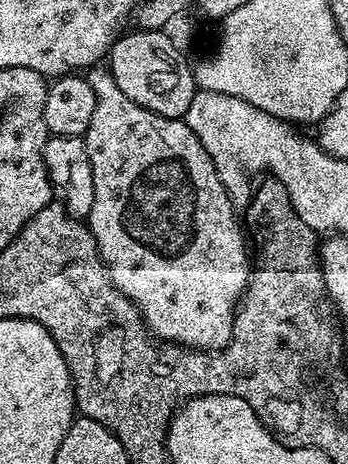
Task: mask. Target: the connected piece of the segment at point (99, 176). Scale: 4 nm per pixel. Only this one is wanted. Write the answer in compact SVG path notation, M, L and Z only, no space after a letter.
M94 68L89 71L88 81L96 98L96 106L92 108L92 120L88 124L84 135L88 160L92 160L92 184L96 188L96 200L92 200L92 212L88 219L88 225L94 243L98 246L98 255L102 257L103 264L110 274L112 284L142 313L150 333L159 342L169 342L175 346L185 346L191 350L213 352L222 350L230 343L230 337L234 331L234 316L243 294L246 293L246 284L252 273L252 258L246 255L246 242L243 227L240 225L239 211L234 209L232 200L220 184L220 176L196 132L188 128L185 120L180 118L165 118L156 112L148 112L148 108L140 108L120 88L116 88L116 80L111 76L109 69Z

